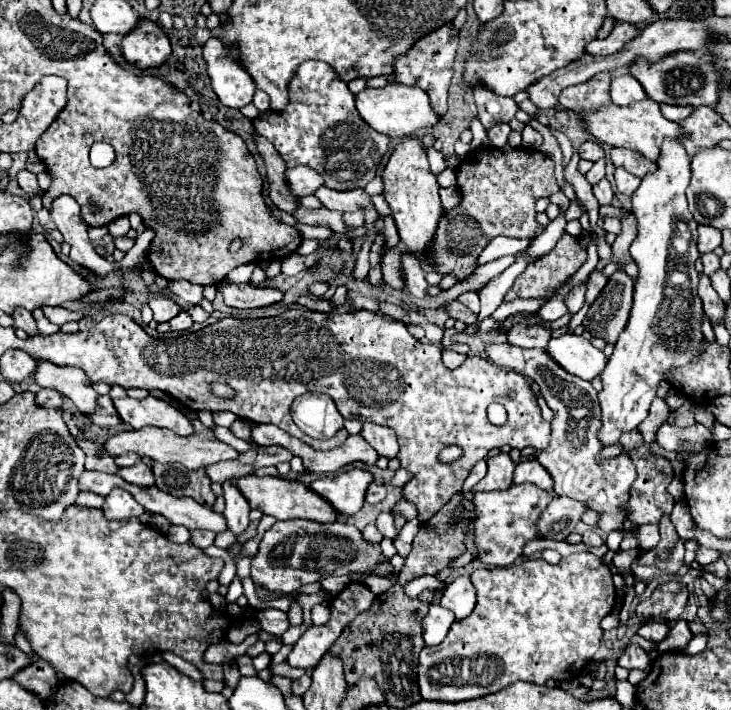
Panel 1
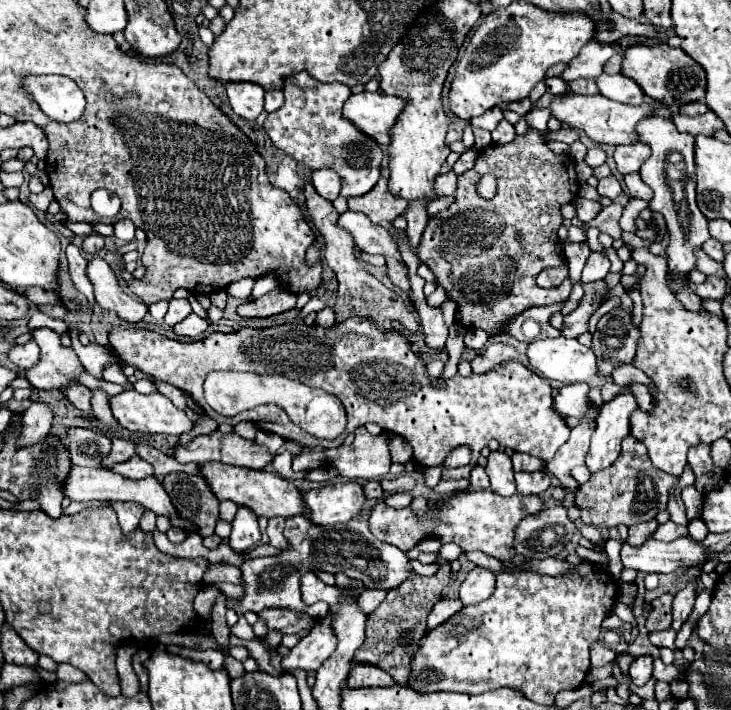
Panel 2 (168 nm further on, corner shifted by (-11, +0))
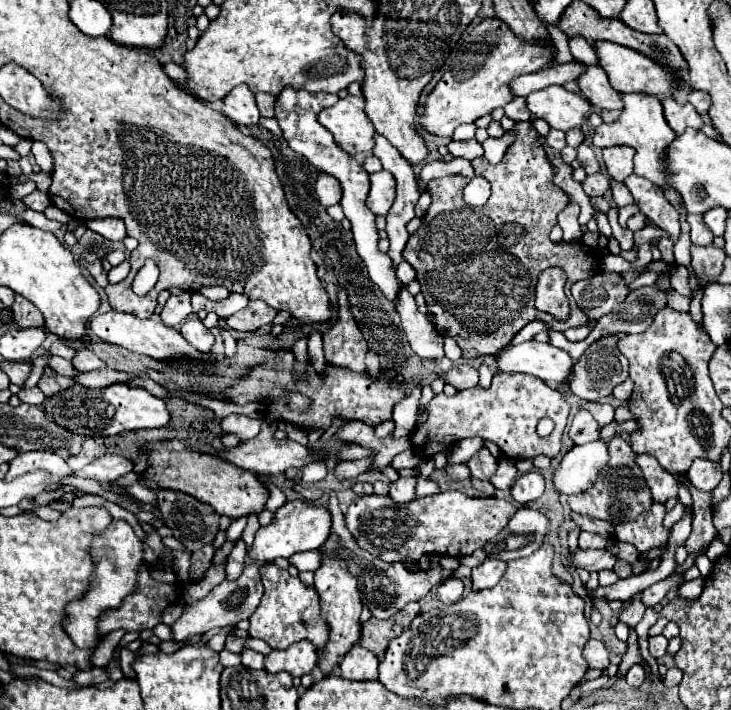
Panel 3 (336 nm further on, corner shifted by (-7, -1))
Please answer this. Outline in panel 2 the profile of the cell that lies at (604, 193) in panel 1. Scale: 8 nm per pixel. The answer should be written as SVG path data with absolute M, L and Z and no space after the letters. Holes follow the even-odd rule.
M608 176L608 178L602 178L600 182L598 182L598 188L596 188L602 196L608 196L608 198L616 198L616 196L620 196L620 192L622 192L622 188L620 188L620 182L614 178L614 176Z

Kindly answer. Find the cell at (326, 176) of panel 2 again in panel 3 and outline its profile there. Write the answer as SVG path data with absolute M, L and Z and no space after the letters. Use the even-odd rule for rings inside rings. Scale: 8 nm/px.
M320 173L320 177L316 179L316 195L318 195L318 199L320 199L320 203L324 207L340 203L340 199L342 199L340 181L336 177L332 177L332 175Z

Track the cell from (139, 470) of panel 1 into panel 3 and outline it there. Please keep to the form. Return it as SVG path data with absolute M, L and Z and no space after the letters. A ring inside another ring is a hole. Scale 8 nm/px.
M104 453L100 457L96 457L90 465L86 465L84 469L72 473L76 477L88 477L94 481L116 481L120 477L124 477L126 473L130 473L134 469L132 461L122 457L122 455L110 455Z

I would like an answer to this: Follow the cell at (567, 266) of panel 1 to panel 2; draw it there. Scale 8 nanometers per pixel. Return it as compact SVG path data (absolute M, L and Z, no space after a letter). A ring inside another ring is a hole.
M530 130L526 136L516 136L510 144L504 144L504 146L492 144L484 148L476 158L474 168L458 176L458 190L454 196L456 196L456 202L448 210L428 220L428 226L424 230L424 236L416 254L436 274L438 284L442 284L448 290L450 298L454 298L460 304L462 312L456 318L458 324L482 328L488 334L496 334L512 316L532 306L548 306L548 304L566 300L570 296L572 284L566 280L568 264L558 266L562 262L562 256L556 250L557 232L563 221L561 206L566 202L572 202L578 196L578 178L574 170L574 160L570 156L554 154L544 144L540 132ZM490 172L498 176L498 192L494 194L494 198L486 200L478 194L476 186L480 178Z

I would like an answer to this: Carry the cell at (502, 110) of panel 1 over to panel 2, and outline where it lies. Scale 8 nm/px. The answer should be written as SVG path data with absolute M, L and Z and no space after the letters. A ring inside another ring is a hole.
M524 98L524 100L520 100L520 102L502 102L502 104L500 104L502 110L512 110L512 112L516 112L516 114L520 114L520 116L524 116L524 114L530 110L530 106L532 106L530 98Z

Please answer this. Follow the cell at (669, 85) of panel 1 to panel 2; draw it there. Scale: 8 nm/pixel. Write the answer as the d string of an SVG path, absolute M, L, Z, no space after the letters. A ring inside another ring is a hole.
M668 44L630 46L622 60L622 74L636 80L644 88L646 96L668 102L672 110L690 102L704 100L706 96L706 70L696 60L692 60L682 48L672 48Z

